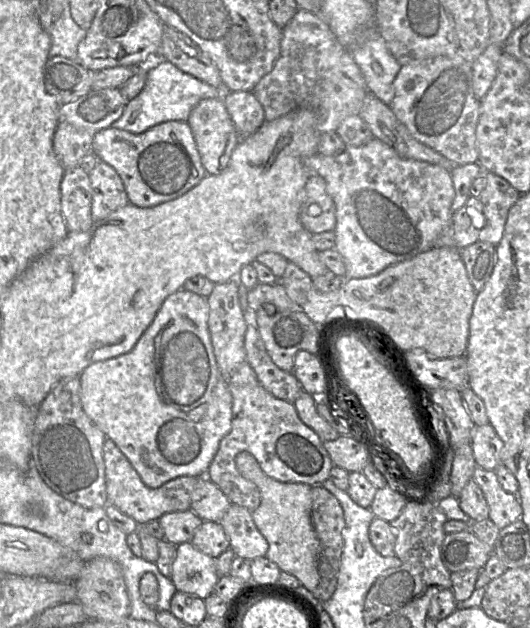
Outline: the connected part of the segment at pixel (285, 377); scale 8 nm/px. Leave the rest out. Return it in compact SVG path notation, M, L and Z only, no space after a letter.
M248 323L247 330L244 339L246 362L254 370L261 385L273 396L278 399L294 403L304 392L301 384L294 376L293 372L287 372L280 369L274 364L271 357L269 356L264 342L254 324Z

